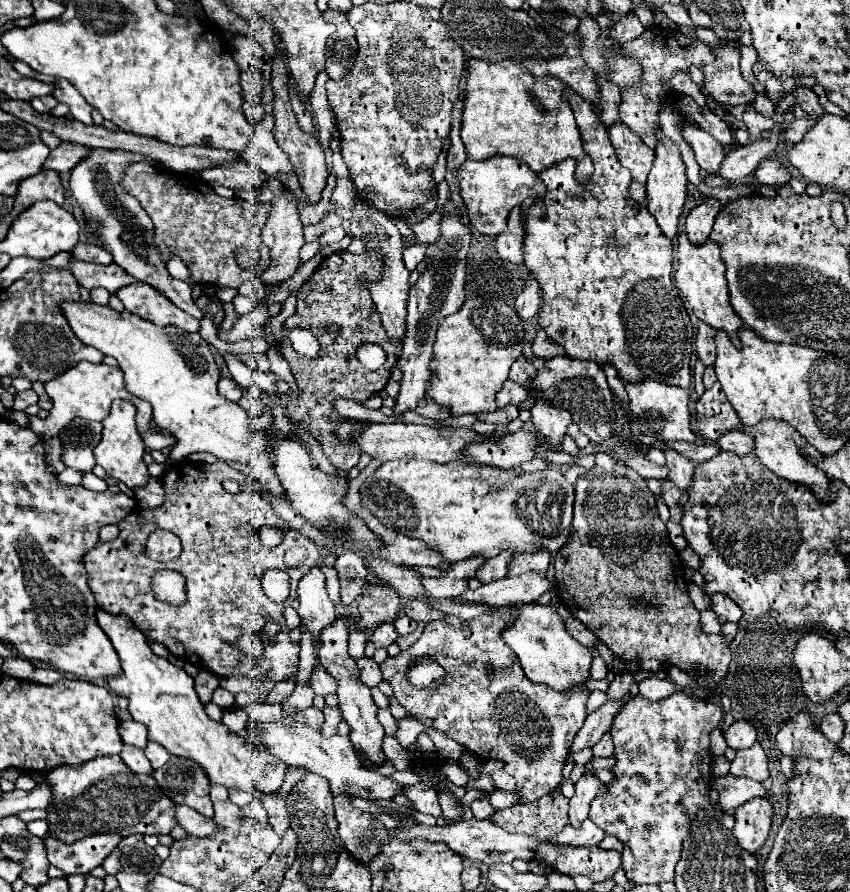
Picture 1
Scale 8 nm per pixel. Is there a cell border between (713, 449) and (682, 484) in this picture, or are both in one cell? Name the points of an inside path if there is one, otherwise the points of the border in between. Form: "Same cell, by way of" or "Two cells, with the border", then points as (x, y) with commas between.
Two cells, with the border (668, 443), (671, 448), (674, 448), (677, 452), (680, 452), (683, 456), (696, 463)

